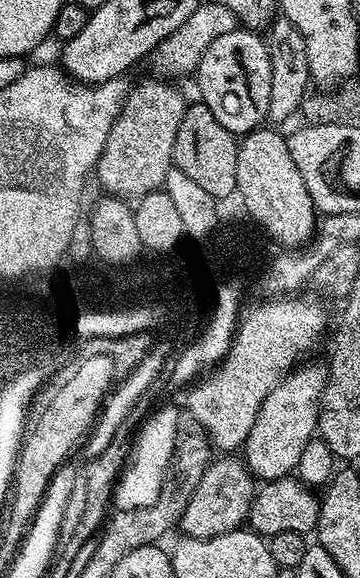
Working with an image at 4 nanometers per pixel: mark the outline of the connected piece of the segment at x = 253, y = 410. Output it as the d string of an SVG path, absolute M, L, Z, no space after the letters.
M275 296L256 306L247 317L245 314L234 330L230 350L209 370L210 377L195 380L185 390L185 412L190 412L193 422L203 429L215 450L222 449L218 451L230 455L245 446L264 399L321 343L326 309L317 296L302 296Z

